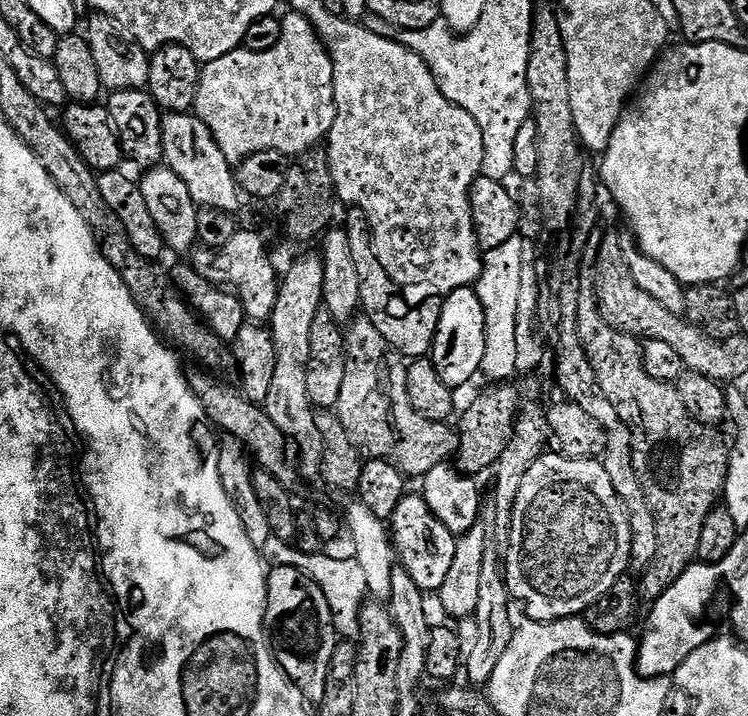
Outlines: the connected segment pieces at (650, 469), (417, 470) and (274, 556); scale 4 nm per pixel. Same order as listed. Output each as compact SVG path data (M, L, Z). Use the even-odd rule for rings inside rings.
M581 283L576 332L582 338L590 366L594 366L594 374L598 374L598 386L602 386L602 394L614 402L618 418L630 430L634 470L638 474L638 482L642 482L646 502L650 502L650 510L654 510L654 523L658 526L658 554L654 554L654 562L650 562L648 569L639 577L638 592L645 601L655 602L659 596L666 594L666 590L670 590L670 586L674 586L674 582L678 582L678 578L682 578L682 574L696 560L702 526L706 526L706 518L718 507L724 495L730 444L720 437L719 427L690 418L690 410L682 406L682 398L678 398L675 384L658 382L646 374L641 341L635 336L614 330L614 326L606 326L600 313L600 303L596 301L595 283Z
M357 315L351 321L350 327L344 337L344 344L348 348L348 373L342 381L342 394L338 394L338 402L334 409L350 438L368 460L390 462L408 478L423 478L427 472L434 470L434 466L449 463L456 456L460 444L457 429L444 422L425 422L422 414L418 414L418 410L410 406L408 364L405 357L395 352L390 342L386 342L386 338L382 338L382 334L374 330L374 322L370 322L367 316Z
M272 536L270 542L262 549L262 556L269 565L281 568L290 566L302 570L326 594L326 602L332 611L332 621L336 627L337 637L356 638L360 635L360 612L364 609L366 601L369 599L368 583L366 574L362 566L354 558L339 560L336 556L326 556L327 554L312 555L302 553L296 546L286 541L279 540L277 536Z

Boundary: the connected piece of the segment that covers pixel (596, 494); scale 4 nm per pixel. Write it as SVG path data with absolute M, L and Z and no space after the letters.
M549 451L538 458L522 480L521 489L517 500L514 502L512 512L512 524L506 537L508 543L508 556L506 552L506 563L503 565L502 573L508 581L508 594L513 601L524 605L524 612L531 620L542 620L551 622L554 620L567 620L579 617L587 613L588 607L597 604L602 597L608 595L608 591L618 582L618 578L629 571L632 559L630 558L630 522L624 509L624 503L614 494L614 485L610 483L610 474L606 474L603 463L596 458L577 458L566 456L559 451Z

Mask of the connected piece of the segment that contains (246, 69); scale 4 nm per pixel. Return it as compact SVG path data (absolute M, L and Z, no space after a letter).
M289 11L287 15L288 17L283 17L282 20L282 38L278 42L278 46L274 46L265 52L251 52L248 48L241 46L235 48L234 51L222 58L207 61L201 67L194 115L202 122L206 122L210 134L214 134L214 138L218 142L222 154L226 154L226 158L234 166L246 159L250 154L258 154L262 150L278 150L283 156L295 158L300 153L317 147L327 137L328 132L334 126L334 118L336 117L336 107L334 106L334 66L332 65L328 48L320 41L319 34L314 30L314 26L305 16L293 11Z

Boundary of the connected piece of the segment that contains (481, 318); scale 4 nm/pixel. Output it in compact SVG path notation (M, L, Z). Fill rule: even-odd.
M475 287L454 290L443 297L443 301L430 358L438 370L438 378L442 378L448 388L459 390L463 384L470 383L475 376L477 378L483 366L483 355L487 352L486 314Z

